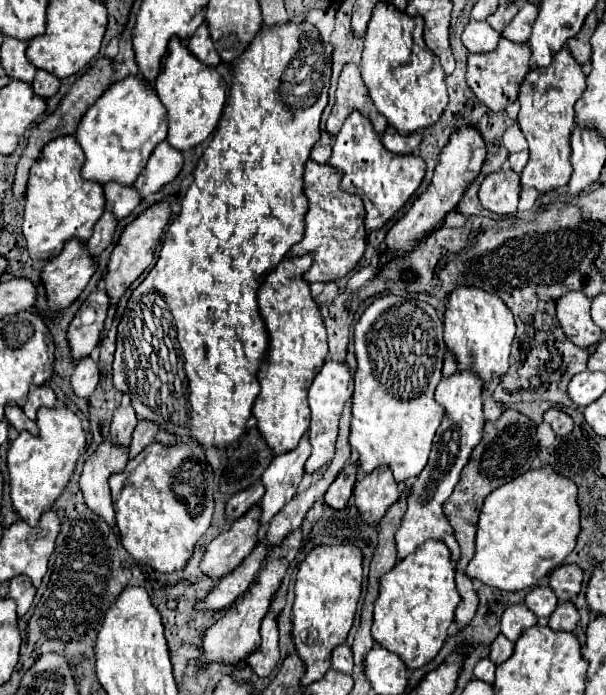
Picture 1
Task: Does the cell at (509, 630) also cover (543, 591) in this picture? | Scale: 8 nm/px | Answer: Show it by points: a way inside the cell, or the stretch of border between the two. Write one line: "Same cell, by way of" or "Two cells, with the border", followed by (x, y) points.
Two cells, with the border (524, 603), (541, 621)

